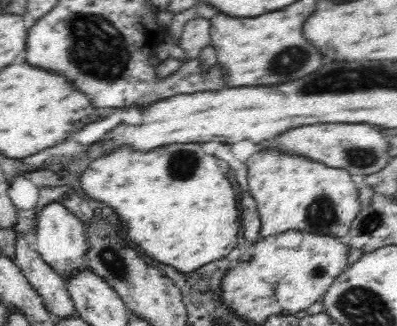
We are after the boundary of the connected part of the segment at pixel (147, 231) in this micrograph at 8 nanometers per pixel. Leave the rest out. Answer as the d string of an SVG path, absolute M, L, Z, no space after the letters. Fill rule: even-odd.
M125 143L89 165L82 174L82 187L89 197L109 201L109 205L117 209L121 221L129 225L129 233L133 233L133 241L137 241L141 249L153 259L172 265L183 273L217 261L237 247L242 231L242 193L230 167L214 155L206 154L201 143L167 144L155 149L139 149Z

